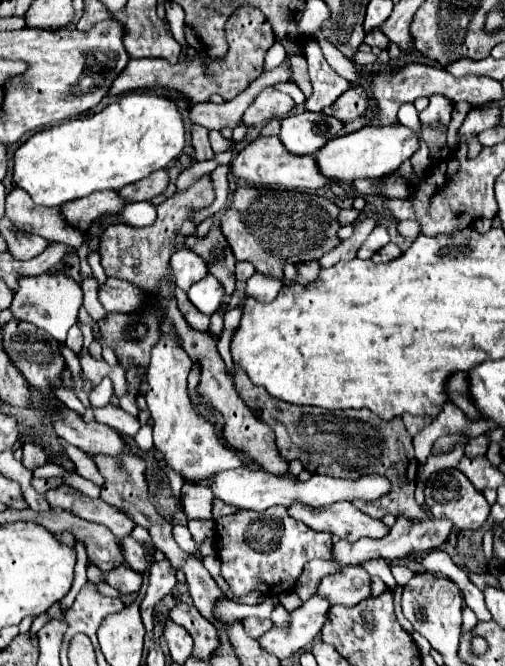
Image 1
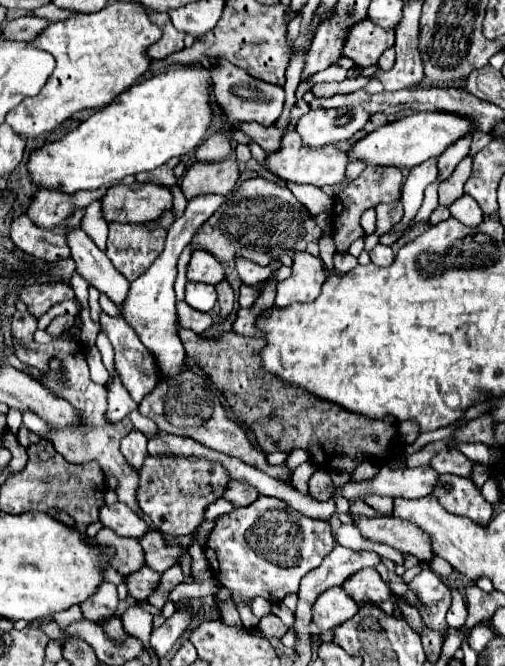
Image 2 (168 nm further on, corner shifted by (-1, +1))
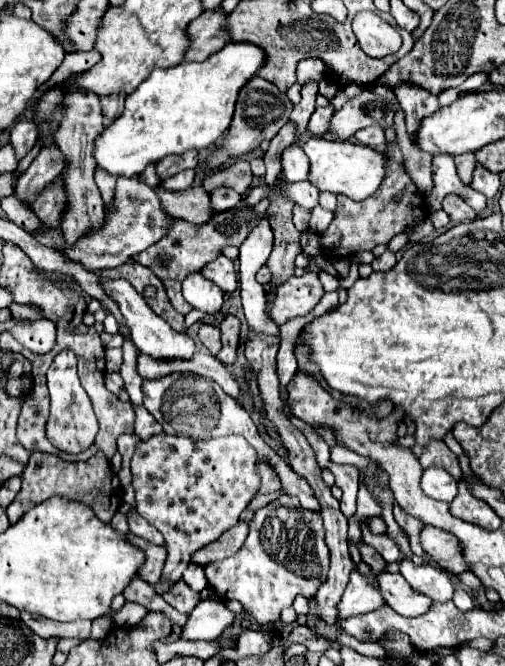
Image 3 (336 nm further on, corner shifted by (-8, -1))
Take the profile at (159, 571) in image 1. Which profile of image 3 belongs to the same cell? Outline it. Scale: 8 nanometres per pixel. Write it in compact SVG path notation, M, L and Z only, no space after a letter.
M194 562L188 564L182 580L184 580L192 590L196 590L196 592L202 592L202 590L208 586L208 580L206 580L206 576L204 576L204 568L202 568L202 566L196 566Z

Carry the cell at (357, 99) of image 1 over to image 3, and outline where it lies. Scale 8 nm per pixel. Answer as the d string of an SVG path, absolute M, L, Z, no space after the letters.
M326 106L326 108L316 108L312 118L310 118L310 124L308 124L308 136L316 136L316 138L322 138L328 130L328 120L332 118L334 110L332 106Z

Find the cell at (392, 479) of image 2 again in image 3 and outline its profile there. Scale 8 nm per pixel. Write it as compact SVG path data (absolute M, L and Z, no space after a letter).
M426 468L422 474L422 490L434 500L452 502L456 498L458 480L452 478L444 468Z

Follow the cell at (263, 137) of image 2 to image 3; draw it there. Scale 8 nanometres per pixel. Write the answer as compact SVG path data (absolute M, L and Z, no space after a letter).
M290 144L284 150L284 154L282 154L282 166L284 166L288 182L308 180L310 162L308 162L308 156L304 154L304 150L302 150L300 144Z

